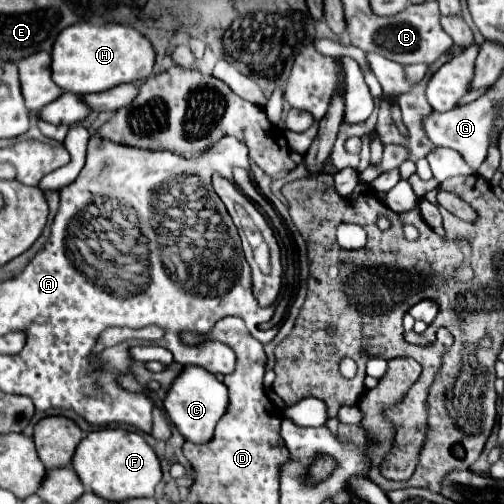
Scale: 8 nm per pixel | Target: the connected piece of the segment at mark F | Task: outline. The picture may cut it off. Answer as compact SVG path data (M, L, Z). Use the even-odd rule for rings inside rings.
M99 429L89 433L75 449L73 469L85 489L113 503L137 497L153 497L155 485L161 481L161 467L155 451L139 433L125 429Z

